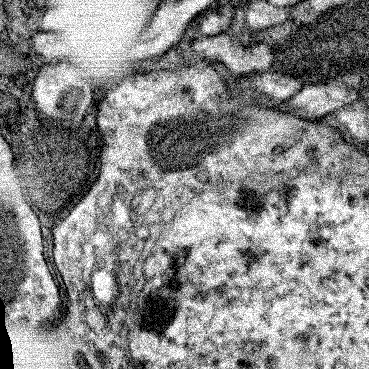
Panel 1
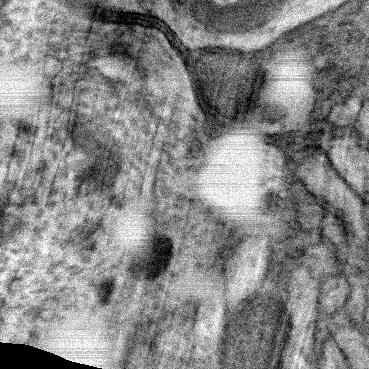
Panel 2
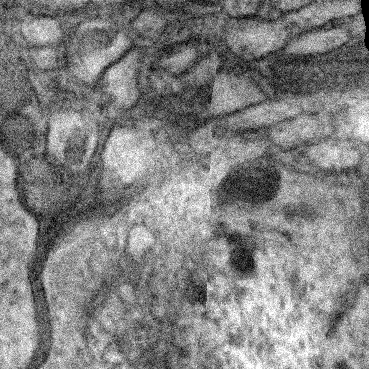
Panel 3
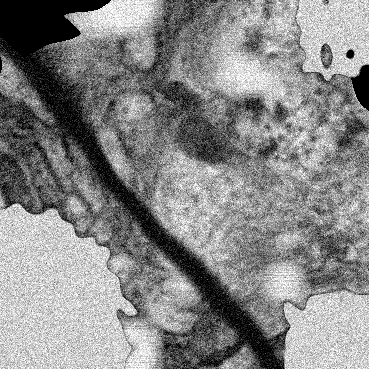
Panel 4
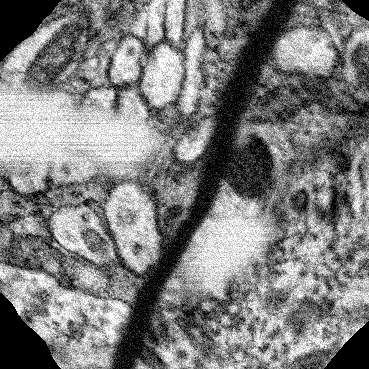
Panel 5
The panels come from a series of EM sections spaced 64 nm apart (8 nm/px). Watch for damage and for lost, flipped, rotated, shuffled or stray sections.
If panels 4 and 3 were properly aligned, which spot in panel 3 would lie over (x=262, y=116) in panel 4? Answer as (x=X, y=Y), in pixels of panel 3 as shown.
(x=234, y=269)

